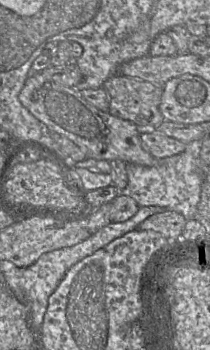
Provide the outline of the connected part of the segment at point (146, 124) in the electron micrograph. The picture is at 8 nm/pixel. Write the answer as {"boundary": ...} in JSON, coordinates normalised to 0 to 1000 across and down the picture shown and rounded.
{"boundary":[[[552,211],[486,251],[514,269],[514,320],[638,351],[667,371],[738,371],[786,343],[757,311],[776,249]]]}

